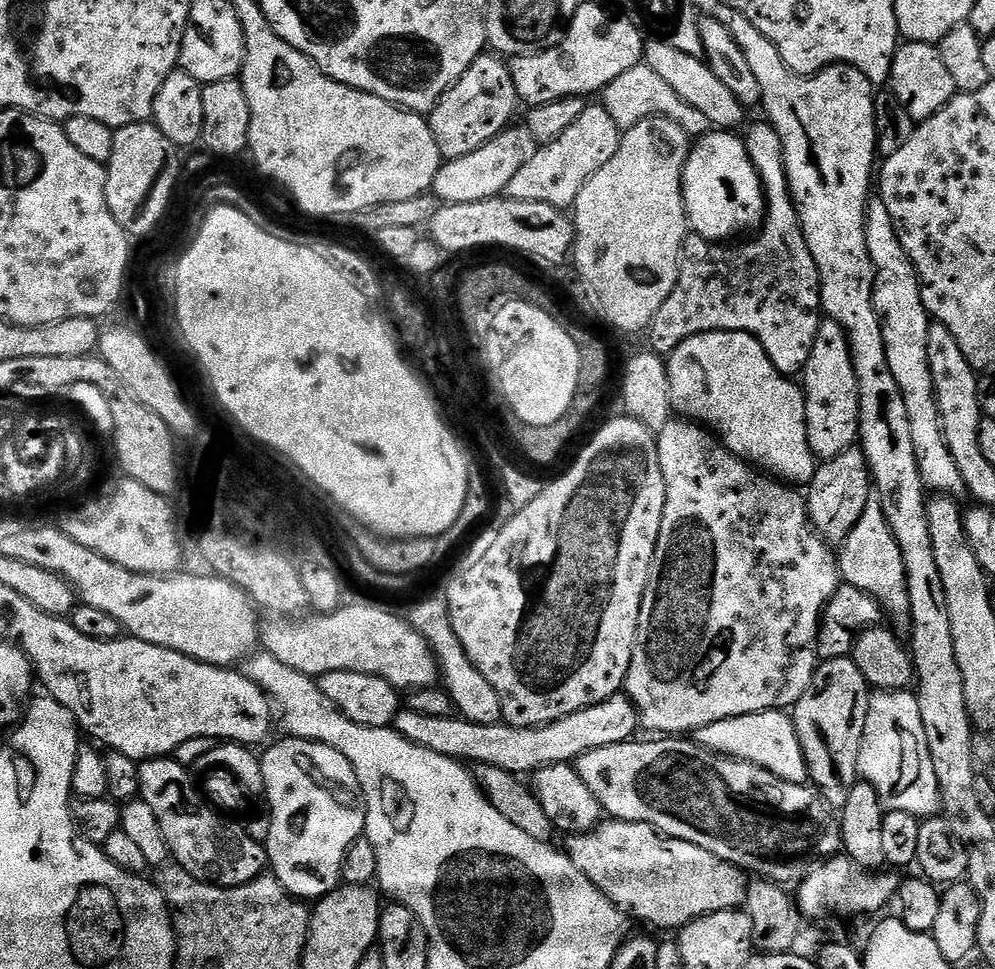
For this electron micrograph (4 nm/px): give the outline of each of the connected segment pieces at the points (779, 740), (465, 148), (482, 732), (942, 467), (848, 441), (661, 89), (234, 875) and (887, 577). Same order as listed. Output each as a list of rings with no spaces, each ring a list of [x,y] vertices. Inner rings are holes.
[[[787,711],[755,712],[745,716],[726,718],[722,722],[714,722],[710,726],[699,729],[698,740],[712,752],[733,756],[736,760],[754,762],[786,782],[803,785],[809,783],[806,758],[802,754],[802,746],[794,730],[794,722]]]
[[[482,54],[446,89],[427,117],[434,142],[438,142],[444,160],[453,160],[478,150],[513,123],[518,97],[512,69],[499,55],[488,55]]]
[[[613,698],[607,703],[595,704],[583,712],[558,720],[554,724],[538,728],[515,728],[512,724],[475,724],[459,715],[436,717],[428,716],[423,711],[401,710],[394,721],[396,733],[404,736],[423,748],[434,750],[452,760],[469,762],[477,760],[480,764],[489,764],[500,772],[524,774],[535,773],[536,769],[548,764],[563,764],[575,761],[589,748],[601,748],[610,743],[608,736],[608,716],[612,720],[633,719],[634,712],[629,701]],[[629,708],[629,709],[628,709]],[[632,711],[632,712],[631,712]]]
[[[879,198],[869,199],[868,210],[864,213],[864,233],[866,250],[870,250],[870,262],[874,262],[876,271],[872,295],[874,310],[882,326],[882,342],[886,342],[886,362],[890,362],[894,382],[898,382],[902,390],[902,402],[906,402],[906,418],[910,418],[910,439],[914,442],[920,477],[925,489],[933,493],[963,493],[965,486],[962,474],[958,474],[958,466],[954,466],[954,458],[946,446],[946,438],[940,425],[934,378],[930,374],[930,317],[922,302],[920,276],[894,230],[894,218],[890,218],[886,202]]]
[[[827,318],[821,319],[820,329],[814,338],[814,350],[810,350],[810,358],[802,369],[802,391],[806,406],[806,438],[810,442],[810,450],[817,461],[832,460],[846,449],[857,443],[860,434],[860,395],[858,394],[858,378],[854,378],[852,351],[844,328],[838,322]]]
[[[646,62],[634,66],[634,70],[626,70],[626,74],[607,84],[602,93],[602,103],[606,114],[610,114],[622,130],[638,126],[638,122],[651,116],[668,116],[677,120],[692,138],[707,136],[712,128],[710,118],[706,118],[706,114],[701,114],[695,106],[690,106],[690,102],[682,102],[678,93],[655,70],[650,70]]]
[[[157,756],[154,760],[143,761],[139,765],[138,796],[146,802],[146,806],[150,806],[150,810],[154,810],[154,818],[158,818],[158,826],[162,826],[162,834],[168,843],[171,859],[191,876],[197,876],[205,882],[218,882],[221,888],[237,888],[249,884],[269,867],[267,847],[261,841],[259,844],[242,825],[227,820],[232,818],[217,811],[205,797],[204,801],[199,790],[192,785],[191,774],[176,758]]]
[[[873,498],[862,510],[862,516],[844,543],[838,548],[838,563],[843,583],[858,586],[858,590],[868,592],[879,600],[881,609],[888,612],[896,620],[907,621],[912,615],[908,583],[906,582],[906,566],[902,562],[902,550],[894,538],[888,525],[888,519],[879,499]]]

